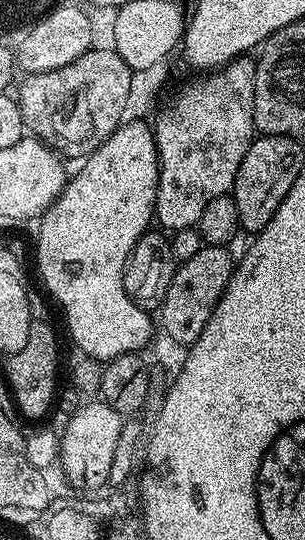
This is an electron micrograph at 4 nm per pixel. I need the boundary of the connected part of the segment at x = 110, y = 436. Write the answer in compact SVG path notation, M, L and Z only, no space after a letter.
M91 399L88 405L83 405L67 421L67 426L61 429L59 438L58 464L63 465L63 473L75 485L99 485L107 481L109 467L113 467L113 450L117 447L117 439L121 436L124 418L113 407L109 407L102 399Z

